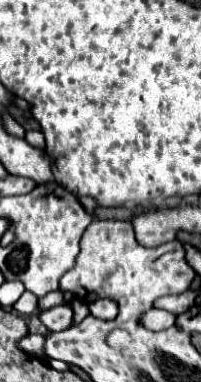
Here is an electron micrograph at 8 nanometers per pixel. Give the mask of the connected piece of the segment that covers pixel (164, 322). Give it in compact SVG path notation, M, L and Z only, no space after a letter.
M151 308L143 314L143 326L153 330L153 332L159 332L159 330L167 330L175 324L175 316L171 312L165 312L165 310L157 310L157 308Z

